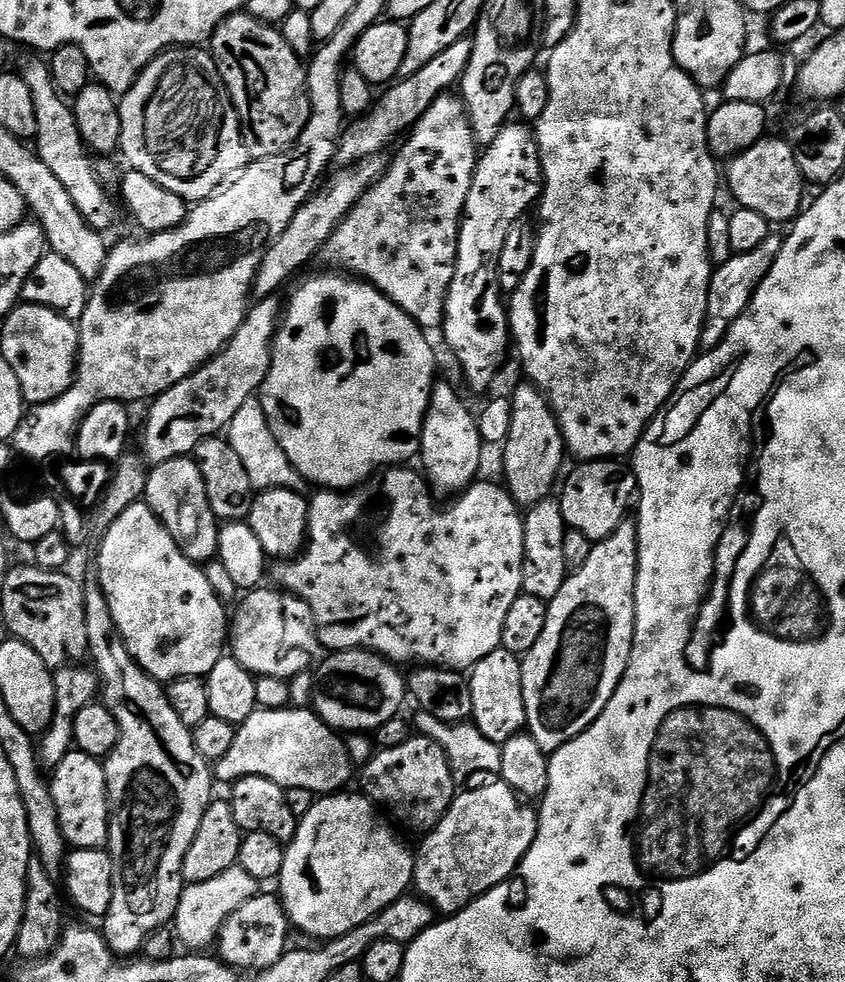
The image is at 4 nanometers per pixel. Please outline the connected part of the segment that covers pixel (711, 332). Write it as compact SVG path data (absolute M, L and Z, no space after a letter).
M770 234L766 242L762 242L755 250L737 252L730 258L730 262L717 264L713 267L710 278L710 290L706 294L706 318L702 326L701 349L717 348L726 338L730 326L742 318L742 314L750 306L758 286L770 274L770 266L778 262L778 254L782 254L784 236Z

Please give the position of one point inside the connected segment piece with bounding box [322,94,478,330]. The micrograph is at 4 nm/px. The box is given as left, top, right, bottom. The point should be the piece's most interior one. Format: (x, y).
(402, 236)

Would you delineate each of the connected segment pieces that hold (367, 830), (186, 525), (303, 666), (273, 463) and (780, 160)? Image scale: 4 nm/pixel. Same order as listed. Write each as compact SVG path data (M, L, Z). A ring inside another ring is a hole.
M350 791L321 795L312 805L310 814L299 817L294 838L287 841L284 850L284 861L278 877L280 901L284 903L289 925L295 931L297 928L313 936L316 942L337 940L342 934L350 934L350 930L372 920L413 887L413 853L407 852L384 828L378 829L372 836L374 805L367 796L355 796Z
M192 456L155 465L148 474L143 503L160 519L186 558L201 566L217 559L221 525L206 494L206 478L202 478L202 470Z
M268 587L249 591L245 595L248 597L235 605L236 612L234 608L230 620L230 654L257 678L269 676L289 681L313 667L312 655L318 652L316 622L305 600Z
M253 398L242 402L238 414L229 422L226 439L234 454L238 454L242 466L246 466L246 475L250 478L253 489L269 492L272 488L281 488L291 492L303 493L306 481L302 474L286 458L286 450L278 446L278 438L274 438L274 430L270 430L270 422L266 422L266 410L262 410L259 399Z
M765 138L758 141L750 150L740 156L733 156L727 161L726 188L732 191L732 196L739 207L754 210L762 214L773 225L795 221L805 207L804 175L798 170L798 162L794 158L794 150L787 139L771 140Z

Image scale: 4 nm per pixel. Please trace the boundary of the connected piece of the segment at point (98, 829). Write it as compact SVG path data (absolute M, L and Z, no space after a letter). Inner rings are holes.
M74 750L70 754L66 754L66 758L62 758L62 762L58 762L56 768L51 769L50 783L52 793L54 794L54 806L58 806L58 822L60 823L61 832L67 840L67 843L72 848L104 848L108 842L108 787L106 786L106 774L104 773L103 763L97 757L79 750Z

